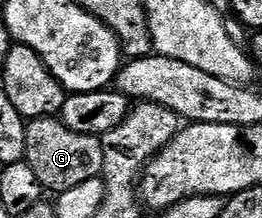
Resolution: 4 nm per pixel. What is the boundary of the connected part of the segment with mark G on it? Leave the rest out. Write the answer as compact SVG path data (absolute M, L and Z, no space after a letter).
M61 117L31 118L26 124L24 161L36 172L42 187L47 191L61 192L101 175L104 168L104 148L99 135L72 132L72 128L65 126Z

